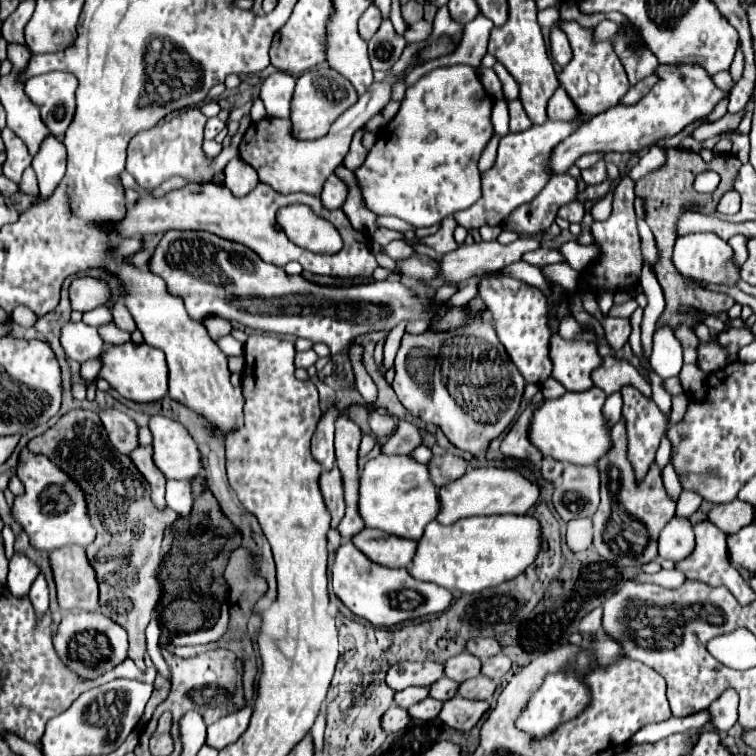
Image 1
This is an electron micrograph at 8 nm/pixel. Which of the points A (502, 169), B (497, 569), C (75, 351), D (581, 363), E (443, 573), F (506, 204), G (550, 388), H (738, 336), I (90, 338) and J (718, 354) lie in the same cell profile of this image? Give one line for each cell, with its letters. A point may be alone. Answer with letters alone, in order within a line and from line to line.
A F
B E
C I
D
G
H
J

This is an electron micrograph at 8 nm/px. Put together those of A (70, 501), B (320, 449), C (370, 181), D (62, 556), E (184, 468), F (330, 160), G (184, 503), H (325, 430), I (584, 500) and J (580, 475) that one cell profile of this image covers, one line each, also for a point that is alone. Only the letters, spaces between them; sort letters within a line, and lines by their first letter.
A
B H
C
D
E
F
G
I J

